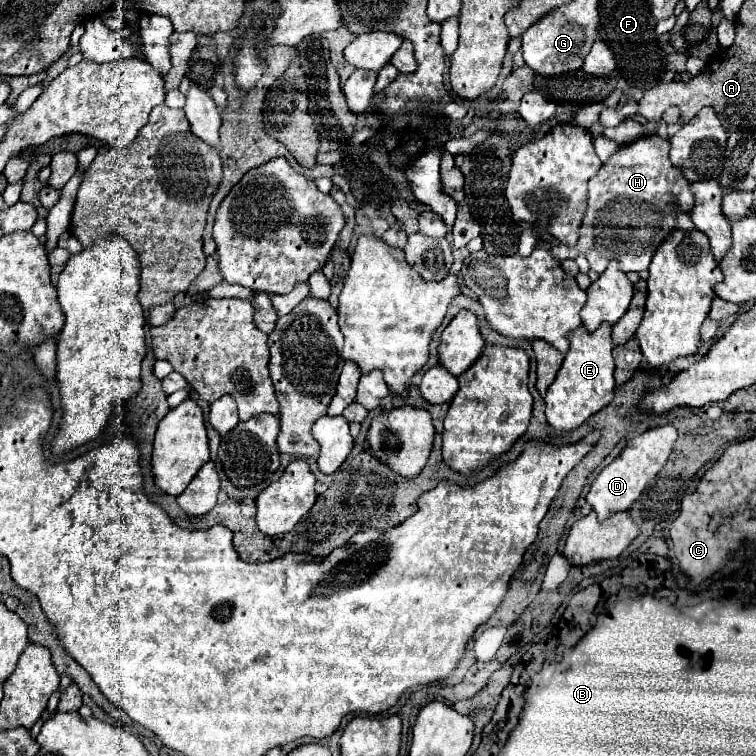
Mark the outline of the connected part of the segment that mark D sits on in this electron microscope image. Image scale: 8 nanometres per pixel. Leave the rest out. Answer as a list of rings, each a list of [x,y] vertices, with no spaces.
[[[672,424],[660,426],[660,428],[650,428],[648,432],[628,440],[626,448],[596,476],[596,480],[592,482],[588,494],[586,494],[586,502],[594,508],[594,512],[604,520],[614,512],[620,510],[628,510],[632,506],[632,502],[640,496],[640,492],[646,488],[646,484],[662,470],[662,466],[666,464],[672,446],[676,440],[676,428]]]

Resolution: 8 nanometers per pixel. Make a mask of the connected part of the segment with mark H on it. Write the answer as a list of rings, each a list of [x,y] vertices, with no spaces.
[[[658,134],[640,136],[630,146],[620,148],[590,182],[588,212],[582,220],[576,248],[562,243],[552,246],[553,257],[562,262],[584,254],[590,262],[590,270],[598,274],[606,270],[608,260],[618,260],[624,272],[648,270],[656,246],[676,228],[672,204],[678,204],[684,212],[694,206],[694,196],[688,190],[690,182],[682,176],[682,170],[672,166],[668,150],[670,142]]]

